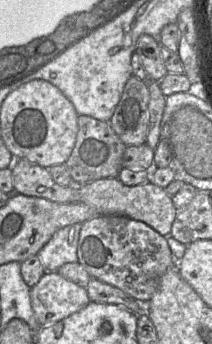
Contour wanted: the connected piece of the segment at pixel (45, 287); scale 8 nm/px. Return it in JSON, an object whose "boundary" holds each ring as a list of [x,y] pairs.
{"boundary":[[[46,271],[31,288],[31,304],[41,327],[57,323],[90,303],[86,288],[65,279],[57,271]]]}

